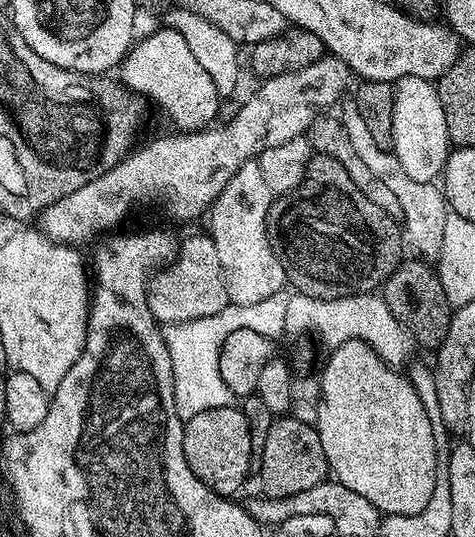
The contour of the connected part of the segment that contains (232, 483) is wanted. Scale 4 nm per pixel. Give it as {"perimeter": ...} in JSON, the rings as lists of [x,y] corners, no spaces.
{"perimeter":[[[233,404],[224,407],[216,407],[212,411],[200,411],[200,415],[189,418],[185,422],[182,434],[184,435],[184,455],[188,467],[192,467],[192,471],[196,475],[196,479],[200,479],[200,483],[204,483],[219,498],[230,499],[235,496],[234,492],[241,487],[246,481],[246,476],[251,476],[252,466],[250,456],[252,455],[252,439],[248,431],[248,419],[244,419],[241,408],[235,407]]]}

